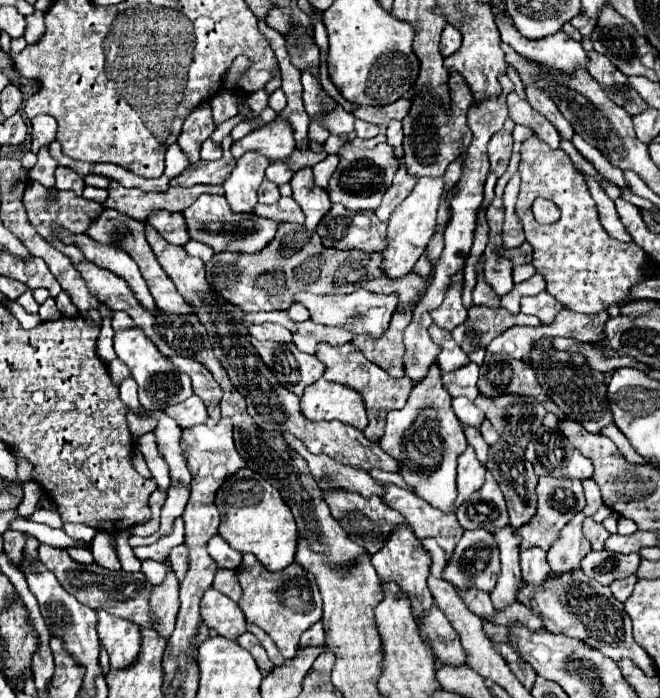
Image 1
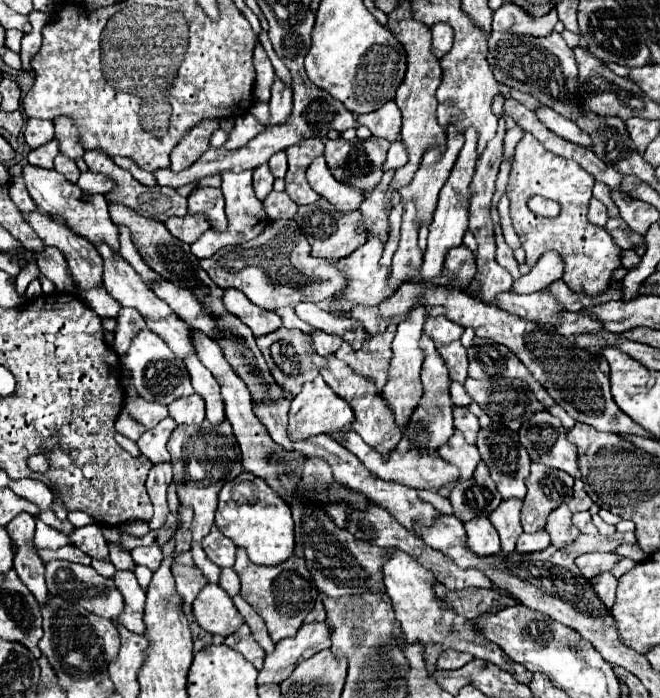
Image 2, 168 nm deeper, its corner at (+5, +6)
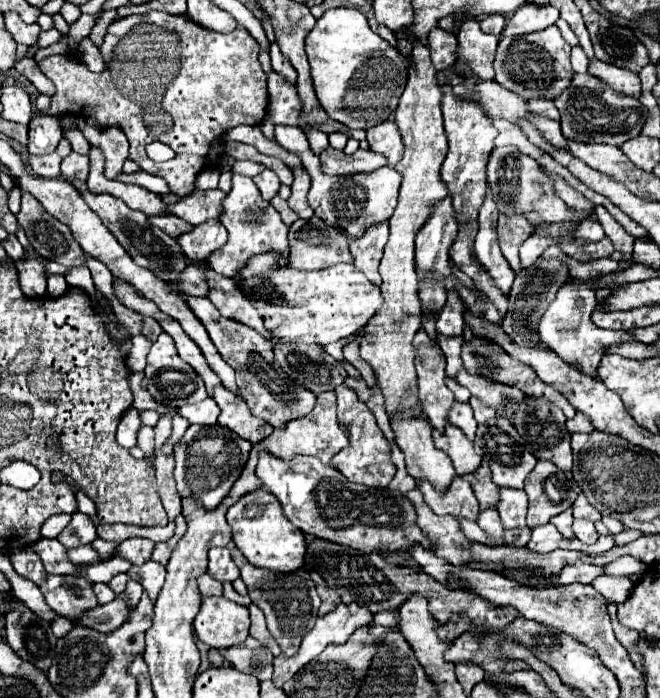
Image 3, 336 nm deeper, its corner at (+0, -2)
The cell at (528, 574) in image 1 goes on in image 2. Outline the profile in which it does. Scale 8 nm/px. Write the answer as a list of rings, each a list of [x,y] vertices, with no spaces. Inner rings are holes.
[[[539,529],[535,533],[523,533],[517,539],[517,551],[521,553],[531,553],[531,551],[541,551],[549,545],[549,533],[545,529]]]

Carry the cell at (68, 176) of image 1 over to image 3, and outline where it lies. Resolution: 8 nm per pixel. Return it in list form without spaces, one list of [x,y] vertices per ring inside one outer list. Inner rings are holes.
[[[70,153],[64,161],[62,161],[62,179],[66,181],[86,181],[88,177],[88,157],[80,155],[80,153]]]

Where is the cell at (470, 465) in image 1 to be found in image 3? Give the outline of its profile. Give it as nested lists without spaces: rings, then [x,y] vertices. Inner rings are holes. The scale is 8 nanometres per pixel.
[[[450,423],[446,425],[446,431],[442,435],[434,431],[434,443],[452,459],[458,475],[474,473],[482,463],[482,457],[474,451],[474,445],[466,439],[466,435],[458,427]]]

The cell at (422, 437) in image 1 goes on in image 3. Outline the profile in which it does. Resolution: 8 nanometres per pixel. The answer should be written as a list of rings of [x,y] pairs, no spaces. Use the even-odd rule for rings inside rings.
[[[424,329],[416,333],[414,349],[416,349],[420,405],[422,409],[426,409],[430,425],[438,431],[444,431],[444,425],[448,421],[448,411],[454,403],[454,395],[446,387],[446,373],[444,373],[446,359],[438,343],[432,341]]]

